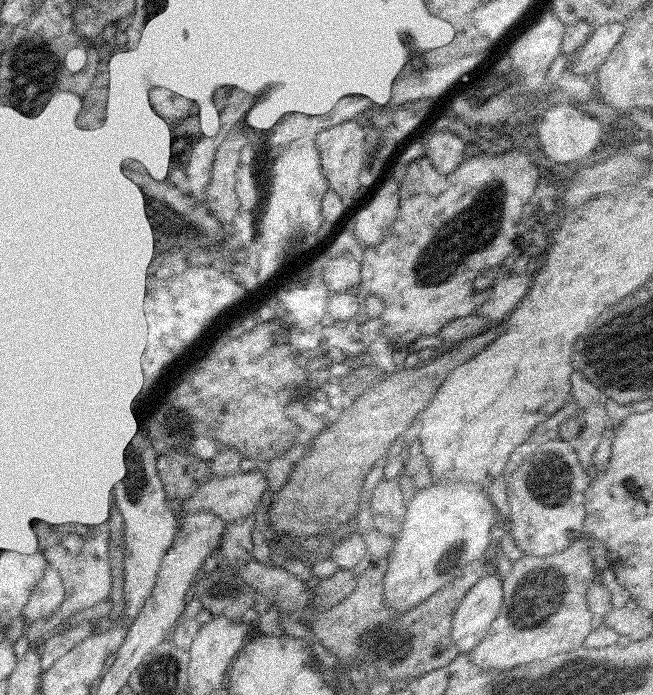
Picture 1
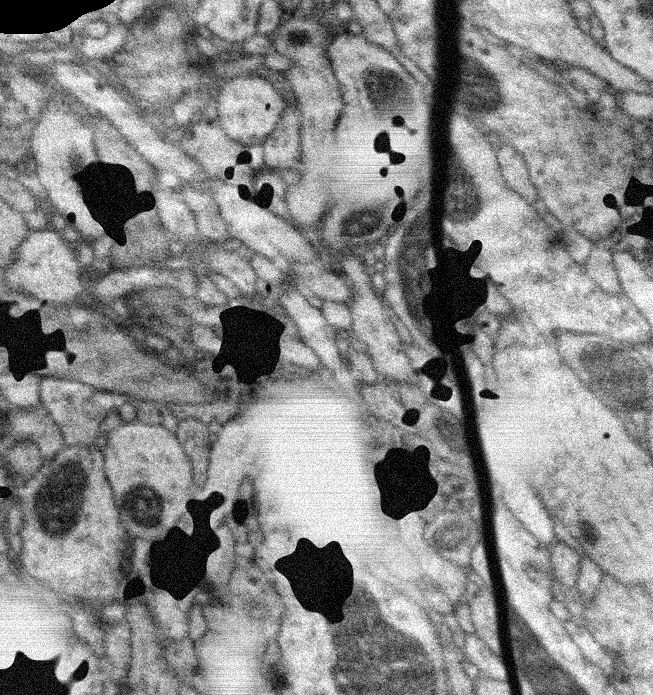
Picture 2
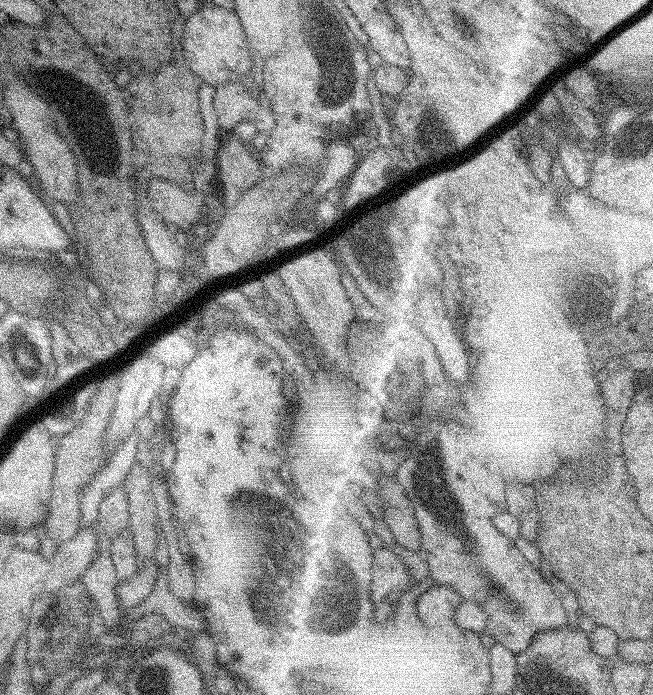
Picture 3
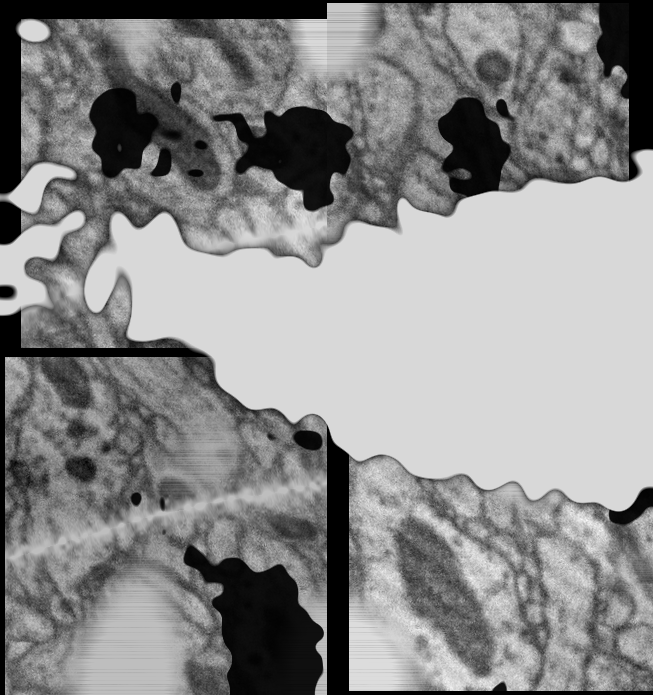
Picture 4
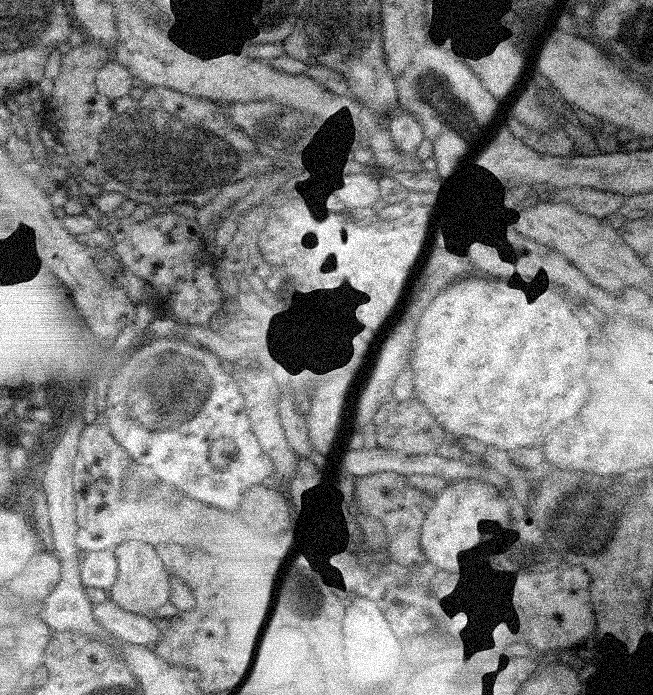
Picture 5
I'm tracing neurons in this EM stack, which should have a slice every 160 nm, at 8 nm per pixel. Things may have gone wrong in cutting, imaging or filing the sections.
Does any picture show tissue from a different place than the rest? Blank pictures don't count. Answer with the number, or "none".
5

